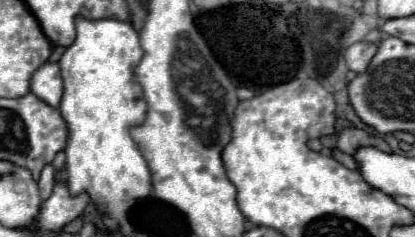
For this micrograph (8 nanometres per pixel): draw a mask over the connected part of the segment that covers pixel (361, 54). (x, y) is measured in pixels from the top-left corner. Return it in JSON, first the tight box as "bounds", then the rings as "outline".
{"bounds":[343,43,377,75],"outline":[[[355,43],[355,45],[351,45],[349,49],[345,49],[343,57],[345,57],[347,67],[349,67],[353,73],[361,75],[361,73],[367,71],[367,65],[369,65],[369,61],[373,59],[375,53],[377,53],[377,45],[375,45],[375,43]]]}

